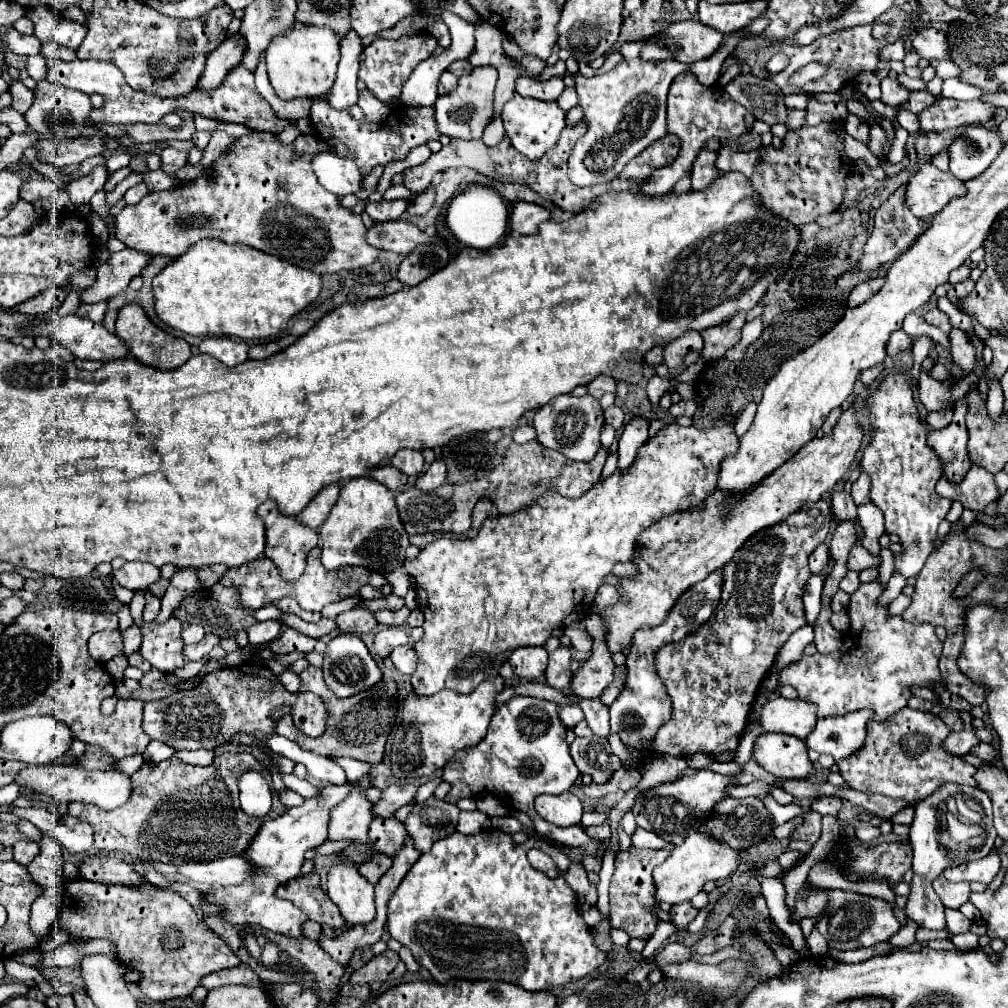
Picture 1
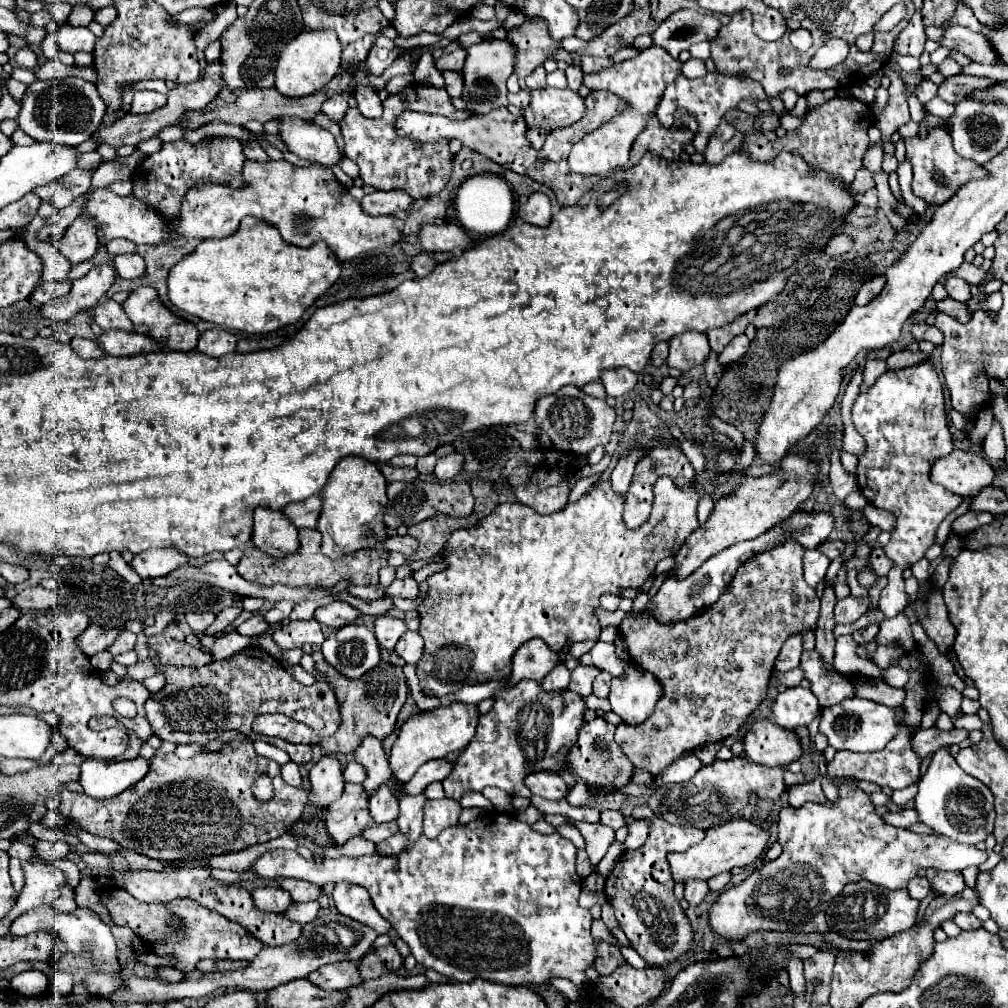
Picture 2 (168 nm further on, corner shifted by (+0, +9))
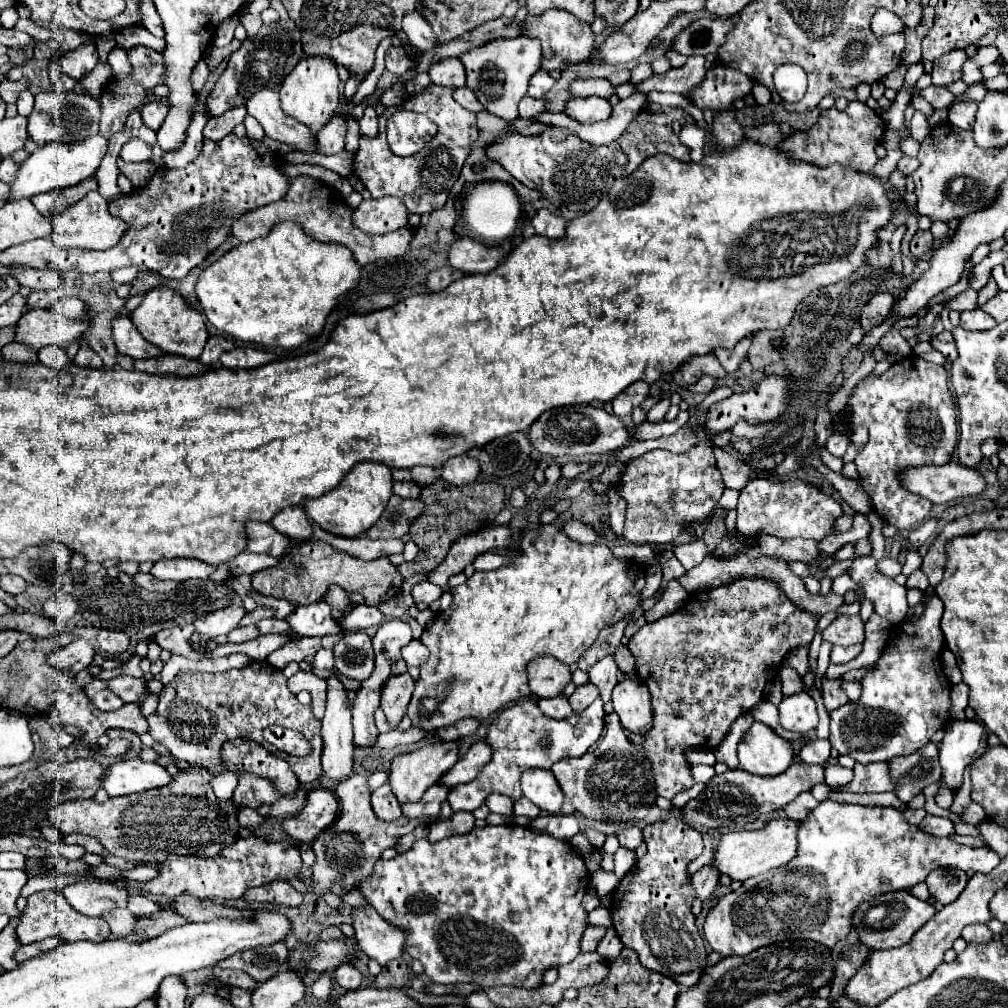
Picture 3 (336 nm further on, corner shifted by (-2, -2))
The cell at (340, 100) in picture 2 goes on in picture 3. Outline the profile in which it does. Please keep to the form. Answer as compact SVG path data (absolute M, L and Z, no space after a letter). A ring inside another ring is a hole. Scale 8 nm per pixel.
M334 117L322 133L318 133L318 151L322 155L336 155L344 151L344 137L346 137L346 119L344 117Z

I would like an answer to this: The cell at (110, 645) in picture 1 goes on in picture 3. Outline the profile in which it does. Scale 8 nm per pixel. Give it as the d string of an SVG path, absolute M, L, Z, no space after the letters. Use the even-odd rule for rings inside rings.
M76 639L68 645L60 645L56 647L48 657L46 657L48 665L52 665L54 669L68 669L72 673L78 673L82 669L86 669L92 661L94 661L94 649L88 641Z

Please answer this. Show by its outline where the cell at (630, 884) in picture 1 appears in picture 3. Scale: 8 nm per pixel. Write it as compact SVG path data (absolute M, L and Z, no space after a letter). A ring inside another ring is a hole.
M670 817L646 825L644 841L648 853L636 861L612 895L614 929L624 947L638 951L642 965L672 977L682 989L690 989L698 985L708 963L704 939L694 923L692 901L696 893L688 873L688 863L704 849L702 835L682 819Z

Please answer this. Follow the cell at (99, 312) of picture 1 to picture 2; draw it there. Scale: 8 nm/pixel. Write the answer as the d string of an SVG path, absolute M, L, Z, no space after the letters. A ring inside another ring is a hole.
M104 300L94 306L94 322L100 328L118 328L118 330L130 330L134 332L128 316L124 314L122 306L114 300Z

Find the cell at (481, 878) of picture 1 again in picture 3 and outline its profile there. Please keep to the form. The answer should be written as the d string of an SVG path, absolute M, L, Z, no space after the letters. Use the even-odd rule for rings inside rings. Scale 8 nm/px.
M486 825L482 829L472 829L468 835L454 835L446 837L442 841L428 841L428 839L418 839L412 849L406 853L396 855L394 859L382 859L374 867L374 873L370 881L362 881L362 887L358 887L370 901L370 905L382 915L386 921L392 925L398 925L400 929L406 931L406 953L410 953L414 959L418 959L424 965L424 973L434 981L434 983L474 983L478 987L494 987L494 985L516 985L524 989L534 989L542 985L542 973L548 967L558 967L564 963L574 961L580 955L580 939L584 933L584 919L586 915L582 913L582 897L588 891L590 885L590 873L584 865L584 859L580 853L572 849L568 841L560 841L554 837L544 837L532 833L528 827L520 825Z

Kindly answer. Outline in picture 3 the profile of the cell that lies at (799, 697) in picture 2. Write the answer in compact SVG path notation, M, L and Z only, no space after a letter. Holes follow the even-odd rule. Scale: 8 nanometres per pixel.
M796 693L790 697L784 697L778 705L780 709L780 723L796 731L800 735L806 735L808 731L816 729L818 725L818 713L816 713L816 703L808 693Z

